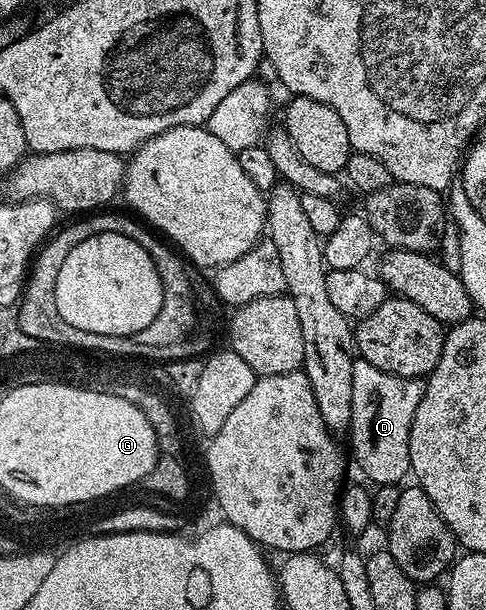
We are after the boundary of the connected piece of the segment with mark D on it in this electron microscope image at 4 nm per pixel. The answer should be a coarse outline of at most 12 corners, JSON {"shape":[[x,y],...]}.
{"shape":[[351,367],[348,437],[377,485],[411,472],[419,378]]}

